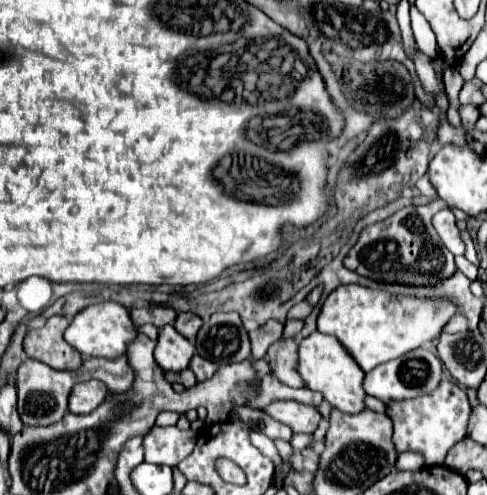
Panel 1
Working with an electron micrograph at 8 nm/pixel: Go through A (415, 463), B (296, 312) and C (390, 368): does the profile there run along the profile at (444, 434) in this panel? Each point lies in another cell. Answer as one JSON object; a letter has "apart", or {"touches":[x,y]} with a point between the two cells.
{"A":{"touches":[417,451]},"B":"apart","C":{"touches":[419,396]}}

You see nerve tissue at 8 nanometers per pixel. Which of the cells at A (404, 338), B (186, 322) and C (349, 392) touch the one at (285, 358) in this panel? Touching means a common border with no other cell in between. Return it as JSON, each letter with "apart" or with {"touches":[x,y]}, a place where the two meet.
{"A":"apart","B":"apart","C":{"touches":[297,363]}}

